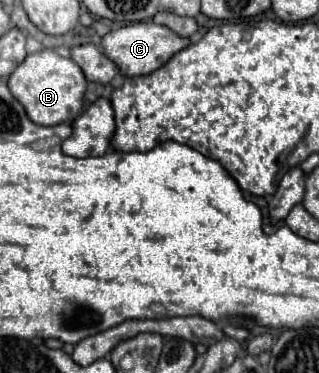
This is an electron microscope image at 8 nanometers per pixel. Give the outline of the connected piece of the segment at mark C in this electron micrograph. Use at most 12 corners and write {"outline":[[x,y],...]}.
{"outline":[[153,21],[117,27],[103,53],[125,77],[165,65],[191,43]]}

